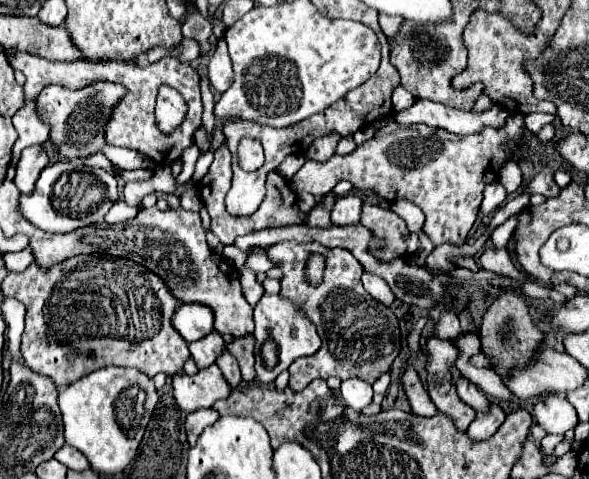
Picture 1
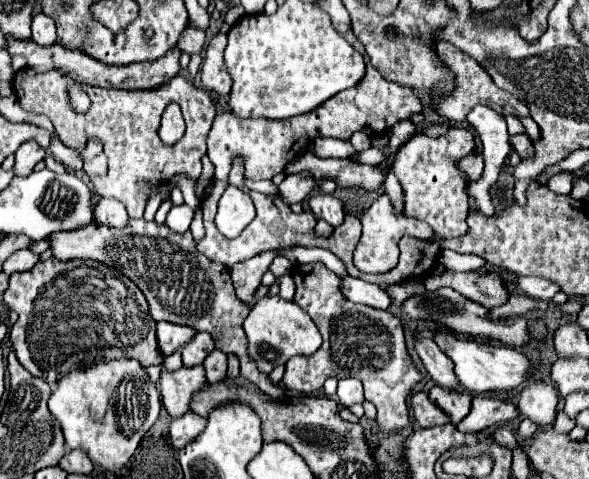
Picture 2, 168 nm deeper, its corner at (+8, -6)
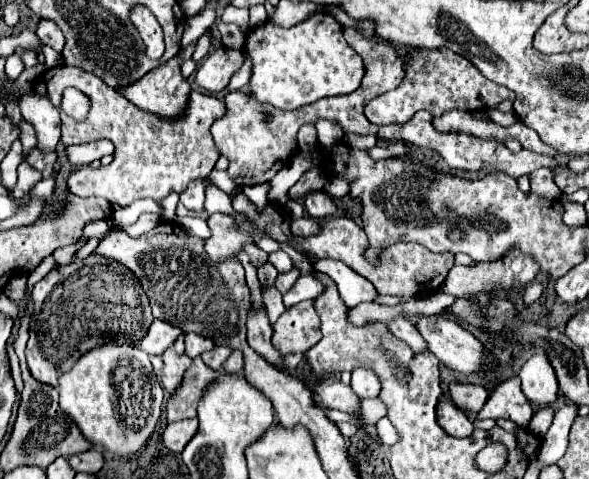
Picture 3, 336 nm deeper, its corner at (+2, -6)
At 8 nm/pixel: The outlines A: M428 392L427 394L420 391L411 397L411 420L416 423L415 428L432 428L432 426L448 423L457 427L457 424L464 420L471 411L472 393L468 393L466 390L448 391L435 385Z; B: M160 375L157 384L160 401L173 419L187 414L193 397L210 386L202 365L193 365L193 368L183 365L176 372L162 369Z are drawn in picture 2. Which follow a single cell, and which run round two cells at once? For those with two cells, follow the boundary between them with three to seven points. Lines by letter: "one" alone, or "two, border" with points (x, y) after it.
A: two, border (428, 394), (428, 398), (448, 417), (450, 422)
B: one

